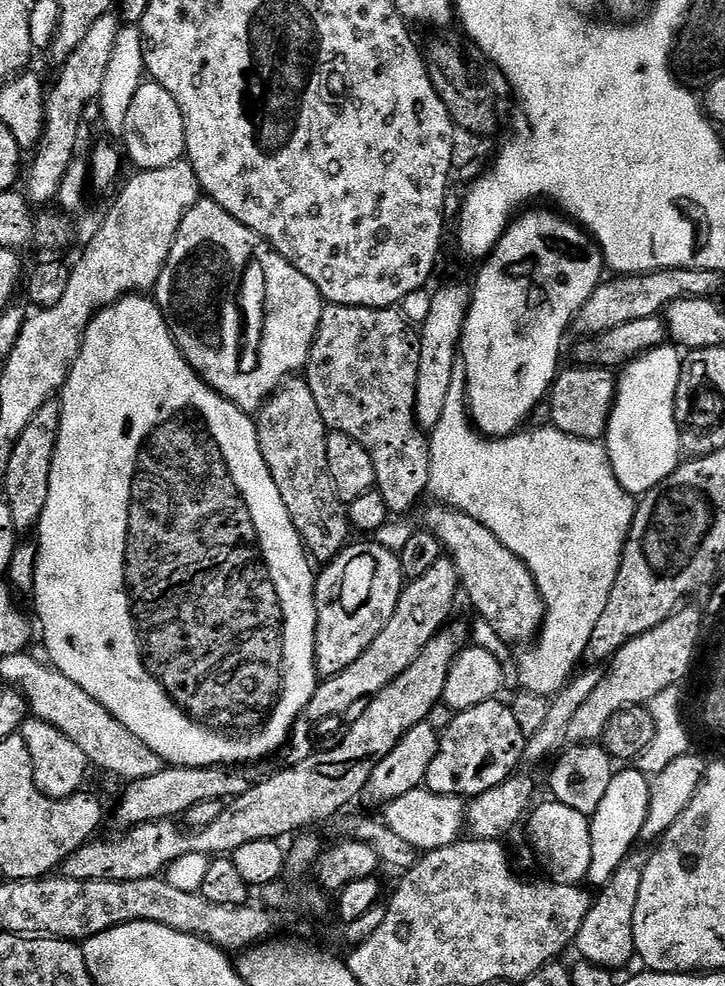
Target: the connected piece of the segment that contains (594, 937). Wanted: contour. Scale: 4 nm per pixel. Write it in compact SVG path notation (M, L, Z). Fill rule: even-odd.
M633 850L612 875L612 881L599 889L592 908L586 914L586 922L582 922L582 930L578 930L576 935L574 948L580 951L580 960L589 960L594 966L609 970L624 968L634 960L634 906L638 902L638 886L647 865L648 856L640 850Z

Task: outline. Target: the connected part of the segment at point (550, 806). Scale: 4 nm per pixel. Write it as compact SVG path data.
M549 800L529 813L527 824L528 840L551 883L578 886L587 879L591 861L589 817L564 803Z

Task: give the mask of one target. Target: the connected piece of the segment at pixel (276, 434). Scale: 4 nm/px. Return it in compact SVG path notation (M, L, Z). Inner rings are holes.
M307 379L285 380L265 400L254 423L262 458L274 478L274 486L278 486L278 494L300 536L300 543L313 561L336 559L349 543L350 525L328 473L326 442L330 429L322 422L322 414L318 414L318 404L314 402L314 394L310 394Z

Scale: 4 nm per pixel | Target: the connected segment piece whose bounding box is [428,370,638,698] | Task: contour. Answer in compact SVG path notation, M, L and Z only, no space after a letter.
M457 370L450 378L450 391L446 394L446 402L442 405L442 416L438 418L438 426L430 429L430 439L428 440L428 461L430 462L430 478L428 479L428 492L433 496L433 501L444 506L451 506L458 512L466 513L470 518L477 520L506 550L513 552L515 556L532 576L536 583L536 589L540 592L541 599L544 600L544 623L537 635L536 641L529 647L518 660L518 680L530 692L551 697L564 688L575 670L579 667L578 662L584 660L584 652L588 648L590 638L594 634L594 626L598 618L602 618L602 610L606 610L606 598L610 596L610 590L614 586L614 578L618 572L620 559L624 553L624 543L628 541L628 527L634 522L636 517L637 497L628 493L618 482L612 464L608 460L608 450L603 443L594 440L582 440L574 438L570 434L562 434L551 426L546 428L532 428L531 430L521 430L510 436L499 438L485 438L474 431L468 415L466 403L466 389L464 387L464 373Z

